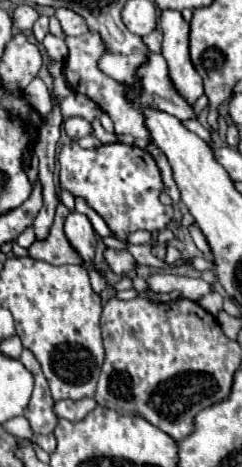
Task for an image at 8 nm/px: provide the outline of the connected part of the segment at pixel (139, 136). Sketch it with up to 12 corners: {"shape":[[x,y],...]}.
{"shape":[[99,33],[65,37],[65,77],[147,149],[145,109],[195,117],[171,87],[163,55],[137,67],[133,85],[99,69]]}

